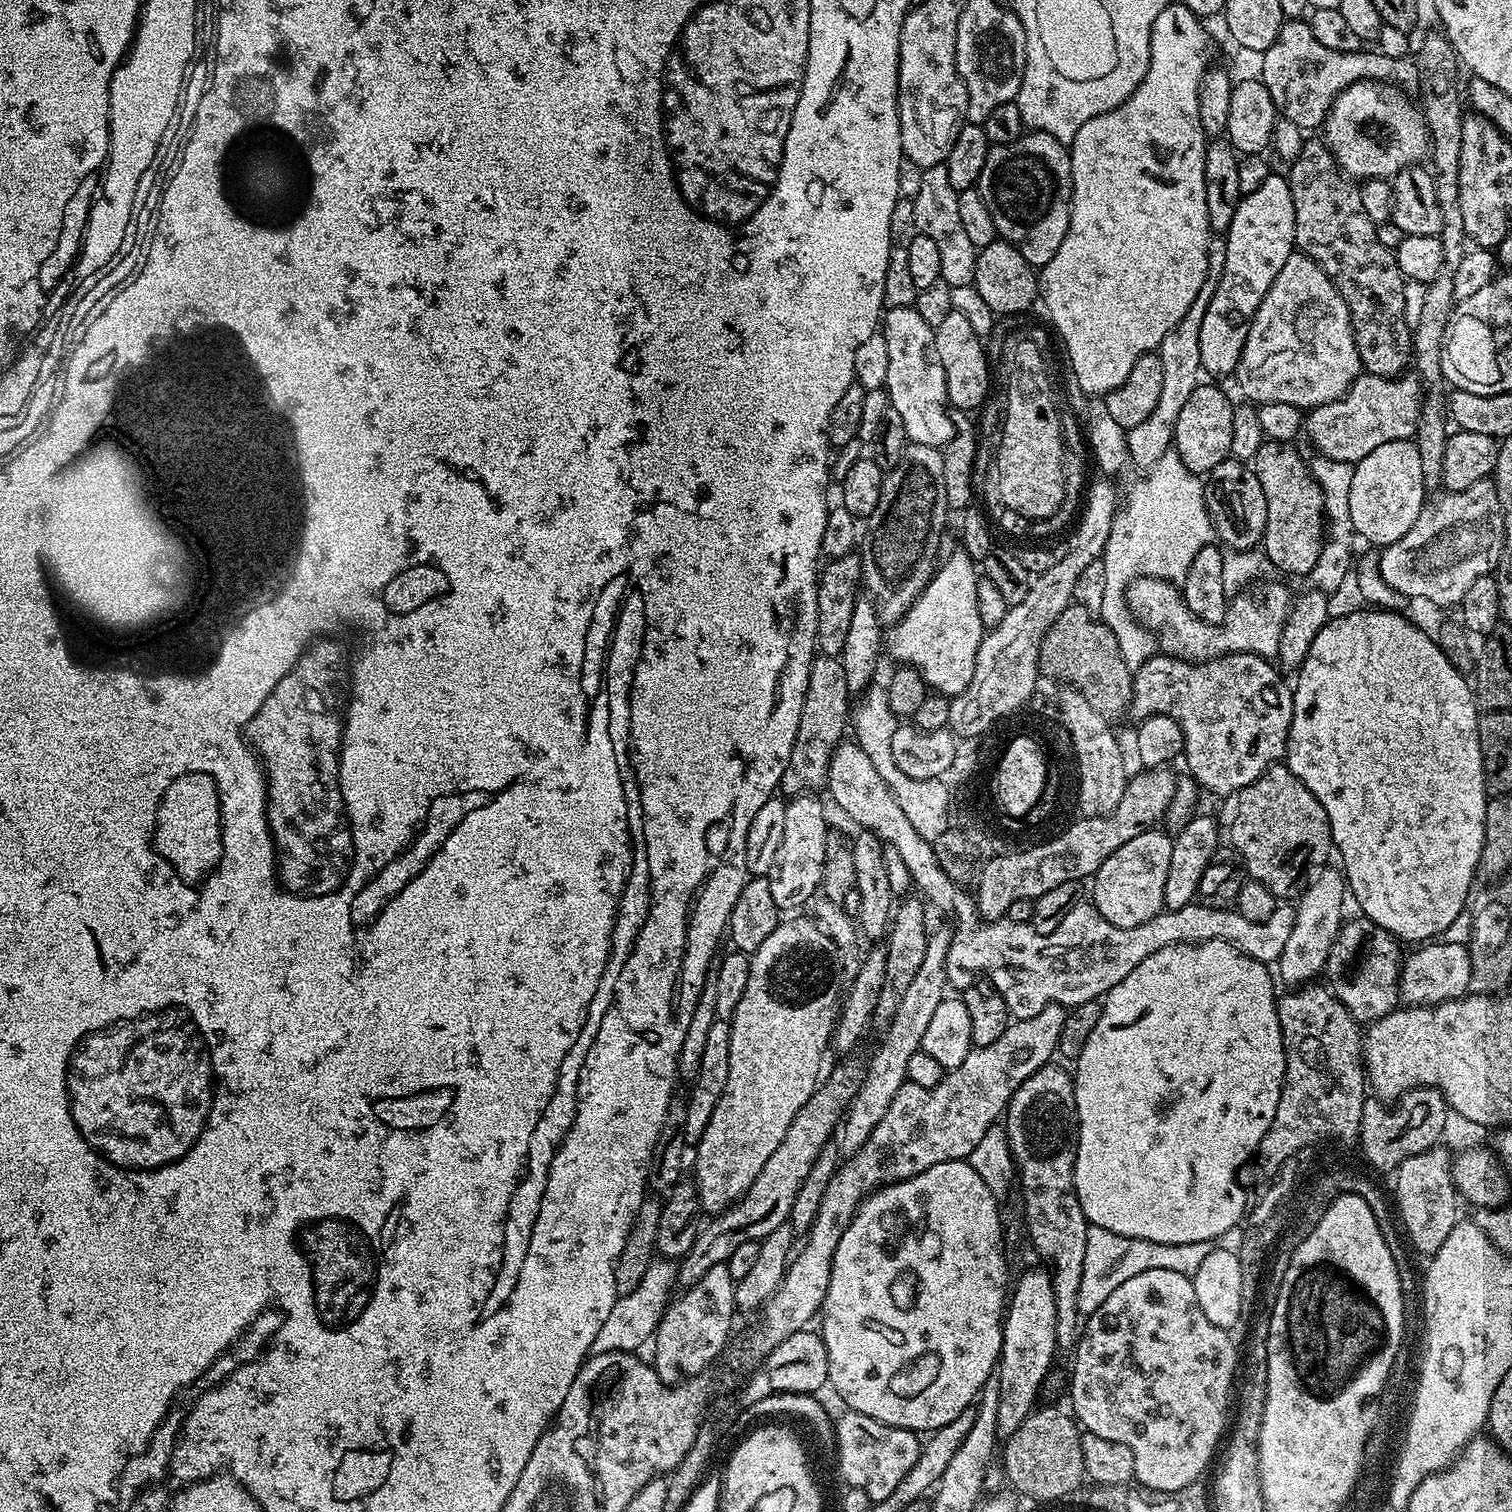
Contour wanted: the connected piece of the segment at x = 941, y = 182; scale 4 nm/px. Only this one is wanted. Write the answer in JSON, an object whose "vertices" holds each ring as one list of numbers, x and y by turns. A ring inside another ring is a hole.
{"vertices":[[944,163,923,169,919,175,920,185,916,188,916,196,911,197,917,233,931,238,937,244,938,259,942,261,940,279,945,280,952,289,971,284,978,250,974,242,970,242,966,230,962,227,960,215,958,215,960,193,954,190,954,186,950,186,950,174,946,174]]}

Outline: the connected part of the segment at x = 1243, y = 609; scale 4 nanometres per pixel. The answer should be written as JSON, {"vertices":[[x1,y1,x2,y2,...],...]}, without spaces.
{"vertices":[[1140,576,1129,586,1126,599,1136,623,1158,637,1158,644,1160,640,1164,647,1161,649,1167,655,1193,662,1215,660,1217,656,1228,656,1231,652,1249,652,1272,658,1276,655,1278,638,1288,619,1290,595,1280,584,1264,584,1261,588,1254,588,1231,597,1228,612,1220,624,1202,622,1202,618,1198,618,1190,606,1186,606,1181,589,1170,580]]}

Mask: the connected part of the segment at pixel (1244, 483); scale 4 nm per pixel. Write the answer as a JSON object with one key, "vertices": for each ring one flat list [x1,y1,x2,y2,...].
{"vertices":[[1235,458,1218,462,1214,470,1206,473,1204,501,1215,535,1224,542,1225,549,1247,552,1263,541,1266,530,1266,494,1262,494,1262,482,1258,482,1255,467]]}

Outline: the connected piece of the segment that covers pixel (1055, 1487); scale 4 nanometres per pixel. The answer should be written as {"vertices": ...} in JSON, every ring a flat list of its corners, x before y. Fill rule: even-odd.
{"vertices":[[1037,1407,1002,1444,1004,1476,1032,1500,1061,1500,1085,1483,1082,1435,1077,1421,1067,1411]]}

